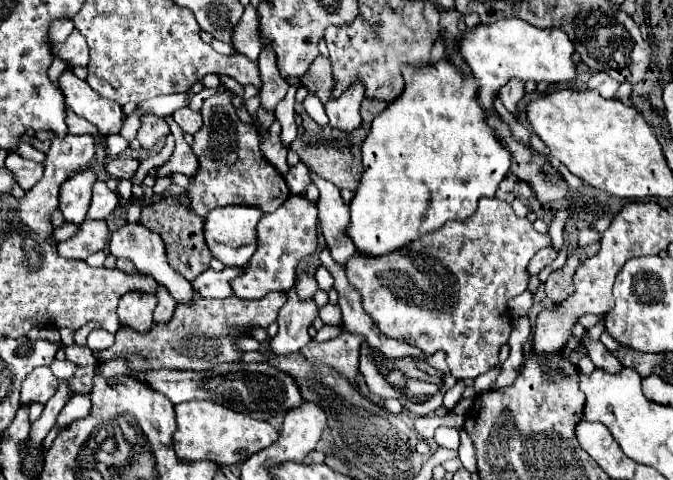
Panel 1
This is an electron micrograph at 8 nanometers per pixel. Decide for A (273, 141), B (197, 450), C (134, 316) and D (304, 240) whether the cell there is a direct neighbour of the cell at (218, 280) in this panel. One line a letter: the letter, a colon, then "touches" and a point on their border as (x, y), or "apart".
A: apart
B: apart
C: apart
D: touches (232, 279)

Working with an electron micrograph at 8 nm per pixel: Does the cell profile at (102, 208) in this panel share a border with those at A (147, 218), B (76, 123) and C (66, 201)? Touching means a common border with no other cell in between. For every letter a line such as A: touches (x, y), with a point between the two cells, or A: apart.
A: apart
B: apart
C: touches (90, 195)

